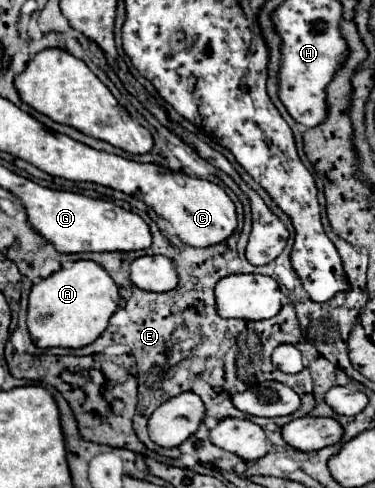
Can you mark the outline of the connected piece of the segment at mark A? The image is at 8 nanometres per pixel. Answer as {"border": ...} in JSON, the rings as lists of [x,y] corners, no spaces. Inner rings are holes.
{"border":[[[74,261],[40,283],[32,285],[28,303],[28,331],[38,347],[90,345],[108,327],[108,319],[118,309],[118,287],[102,265],[96,261]]]}

